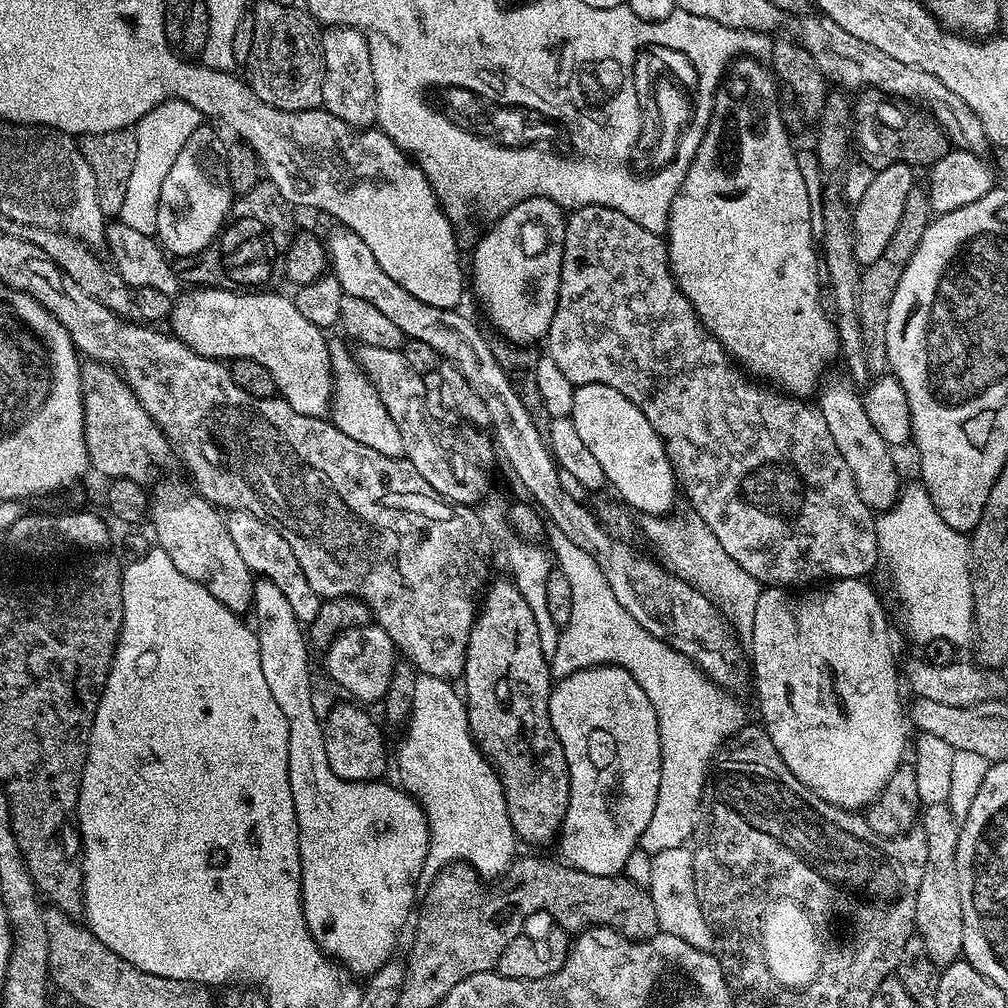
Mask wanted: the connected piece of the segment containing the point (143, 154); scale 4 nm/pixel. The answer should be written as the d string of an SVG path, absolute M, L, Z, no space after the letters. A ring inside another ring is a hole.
M151 115L142 117L134 126L138 138L138 158L134 158L134 170L130 174L130 183L126 185L126 199L122 202L119 223L138 230L138 234L156 236L156 219L158 218L158 202L162 194L162 182L166 182L166 174L170 174L170 166L182 154L182 146L194 130L197 121L192 120L152 120Z

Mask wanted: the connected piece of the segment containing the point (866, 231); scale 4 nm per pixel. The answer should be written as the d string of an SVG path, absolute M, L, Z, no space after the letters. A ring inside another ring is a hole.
M891 164L879 169L876 177L864 188L860 201L854 204L852 213L852 249L861 266L878 262L882 258L882 250L890 246L890 238L894 238L894 230L898 230L898 222L902 222L902 210L906 210L906 197L917 187L918 180L911 164Z

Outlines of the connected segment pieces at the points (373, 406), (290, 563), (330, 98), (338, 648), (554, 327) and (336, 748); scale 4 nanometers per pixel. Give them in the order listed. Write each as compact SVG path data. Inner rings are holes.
M335 341L329 345L329 352L333 370L333 402L330 418L335 427L349 435L354 441L369 446L370 449L380 454L386 454L387 457L401 457L404 450L401 431L390 418L381 396L365 375L355 355L353 353L351 355L342 343L335 343Z
M233 508L227 513L226 519L230 538L238 554L242 554L242 562L246 562L246 566L257 577L274 582L274 586L282 590L301 625L312 624L314 618L318 618L322 597L314 590L314 586L310 586L310 582L306 582L306 574L302 574L302 566L298 566L298 558L294 558L294 550L290 550L290 542L286 542L283 532L246 510Z
M328 26L323 29L320 45L324 55L324 81L322 82L323 109L342 118L355 128L370 128L376 124L376 83L370 46L364 33L350 26Z
M373 622L365 624L362 628L347 628L332 641L326 649L326 656L328 672L332 675L333 682L338 687L345 688L352 695L349 697L360 702L383 701L398 663L398 649L390 634L386 634L386 630L379 624Z
M606 206L577 208L567 217L567 222L556 313L550 322L550 330L546 337L546 345L548 344L546 355L554 358L562 374L566 374L566 378L570 378L570 382L577 386L581 384L610 386L618 390L618 394L630 398L630 402L634 402L634 406L638 406L638 410L646 414L650 426L654 426L656 433L664 440L664 448L668 452L672 466L679 473L678 482L683 495L685 492L689 502L692 503L691 511L700 516L710 526L710 530L714 530L714 536L718 538L726 554L730 554L730 558L738 562L738 566L742 566L746 574L759 580L761 585L812 586L817 582L859 580L867 577L869 575L867 572L874 571L876 564L878 568L880 551L876 537L876 516L873 509L868 508L866 502L862 502L862 494L858 494L858 486L854 486L854 474L850 474L850 466L846 466L846 458L842 458L842 450L838 450L838 445L830 434L830 426L826 426L826 418L822 418L819 407L807 399L757 382L729 356L720 340L708 333L694 306L676 284L676 276L672 273L668 261L668 246L663 235L642 230L638 222Z
M348 702L352 704L336 704L329 710L328 716L326 712L326 719L323 721L324 725L324 741L326 742L326 758L330 758L330 770L334 770L334 774L338 774L338 778L343 780L380 780L383 777L383 772L388 768L388 748L384 745L384 736L380 733L380 728L376 725L376 720L367 712L367 707L361 706L356 702Z

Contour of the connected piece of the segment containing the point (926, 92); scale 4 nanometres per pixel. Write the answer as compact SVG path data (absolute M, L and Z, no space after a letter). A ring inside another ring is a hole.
M826 15L801 16L795 24L795 39L800 41L803 48L810 50L814 62L818 62L825 76L835 83L837 80L838 83L845 84L845 86L840 85L845 89L877 88L891 96L901 96L903 100L911 100L913 104L931 112L955 147L978 153L983 153L984 147L989 147L990 141L986 130L982 128L982 122L978 120L978 114L974 114L974 110L970 110L970 106L966 106L966 102L962 102L962 98L958 98L954 90L950 90L945 83L938 82L934 74L926 74L926 70L918 70L918 66L898 62L898 58L878 50L878 46L872 46L862 38L856 38L854 34L838 26L838 22L834 22Z

